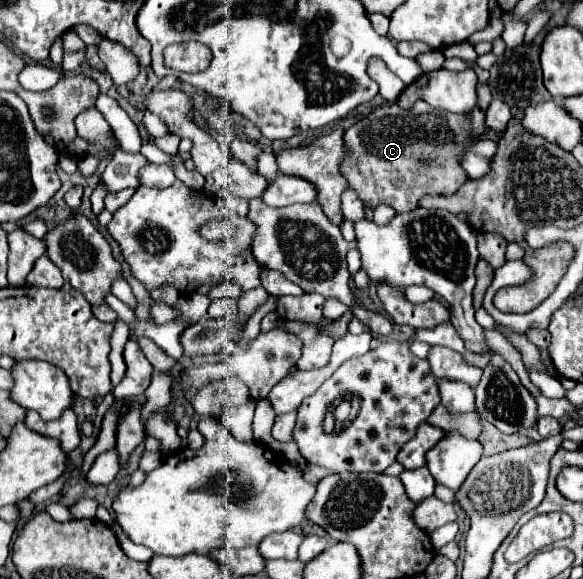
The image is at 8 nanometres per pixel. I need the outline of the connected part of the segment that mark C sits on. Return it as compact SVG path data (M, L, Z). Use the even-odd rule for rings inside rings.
M480 83L476 109L462 115L438 111L424 101L418 101L408 111L398 105L382 105L346 131L348 155L342 163L342 175L370 209L386 203L396 213L406 213L414 211L424 195L452 195L468 179L460 165L462 151L472 137L488 133L484 117L490 101L490 89Z

